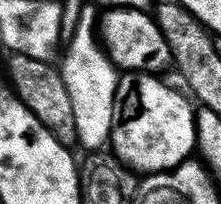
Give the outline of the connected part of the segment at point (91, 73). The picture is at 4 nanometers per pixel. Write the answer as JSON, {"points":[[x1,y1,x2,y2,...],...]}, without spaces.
{"points":[[81,37,73,45,69,58,62,60,60,70,67,83,69,94,72,96,74,112,74,130,77,129,78,137,82,145,94,153,106,148,111,137,111,131,115,129,119,117,119,96,121,77,118,70,105,71,105,63,108,54,103,48,102,42,93,37]]}

